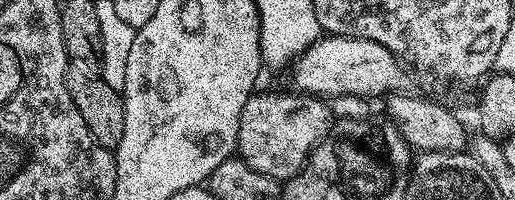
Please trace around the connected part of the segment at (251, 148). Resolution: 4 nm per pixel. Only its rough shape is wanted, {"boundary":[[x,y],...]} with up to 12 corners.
{"boundary":[[254,91],[237,153],[284,183],[331,132],[312,95]]}

